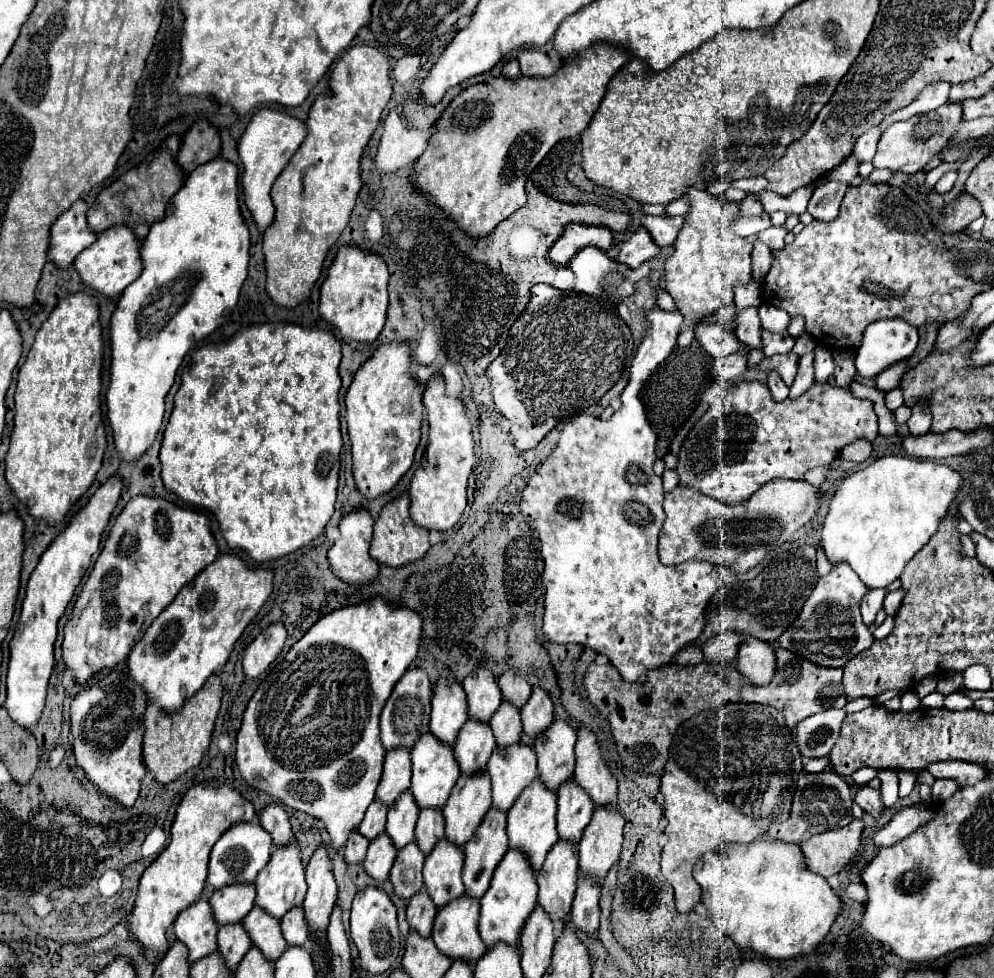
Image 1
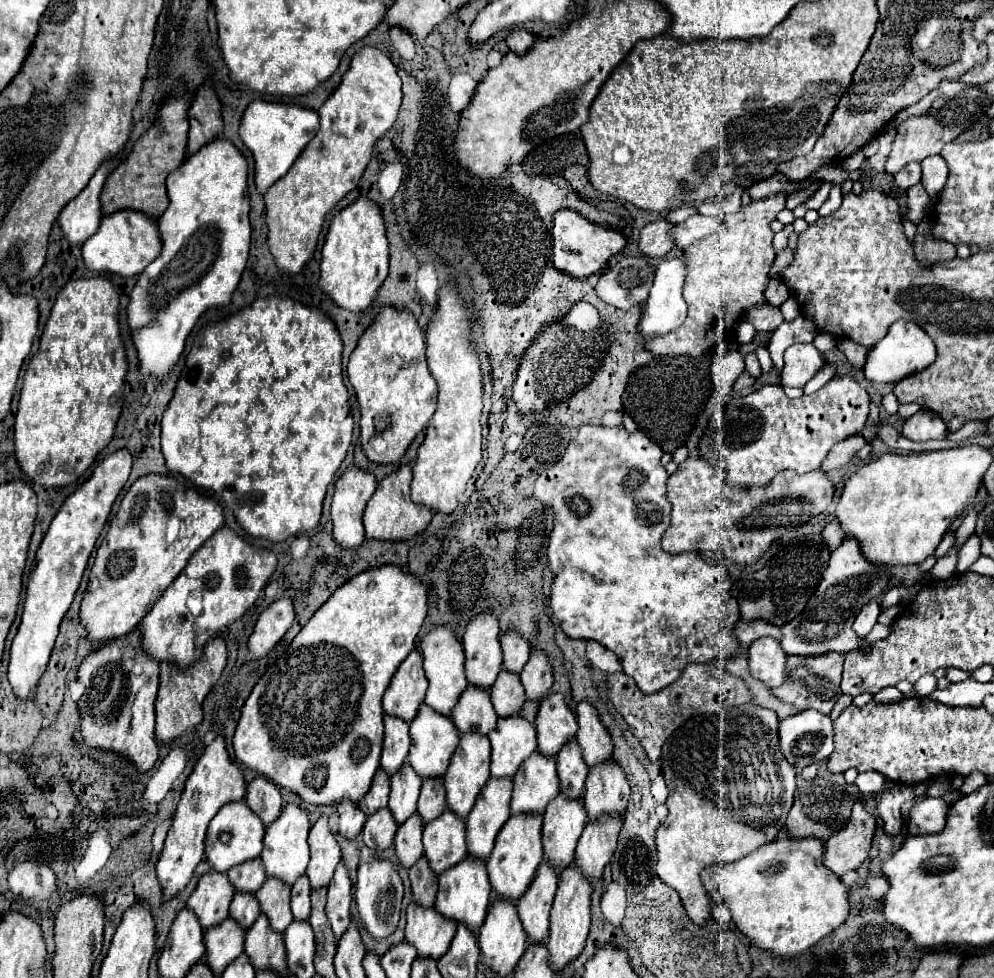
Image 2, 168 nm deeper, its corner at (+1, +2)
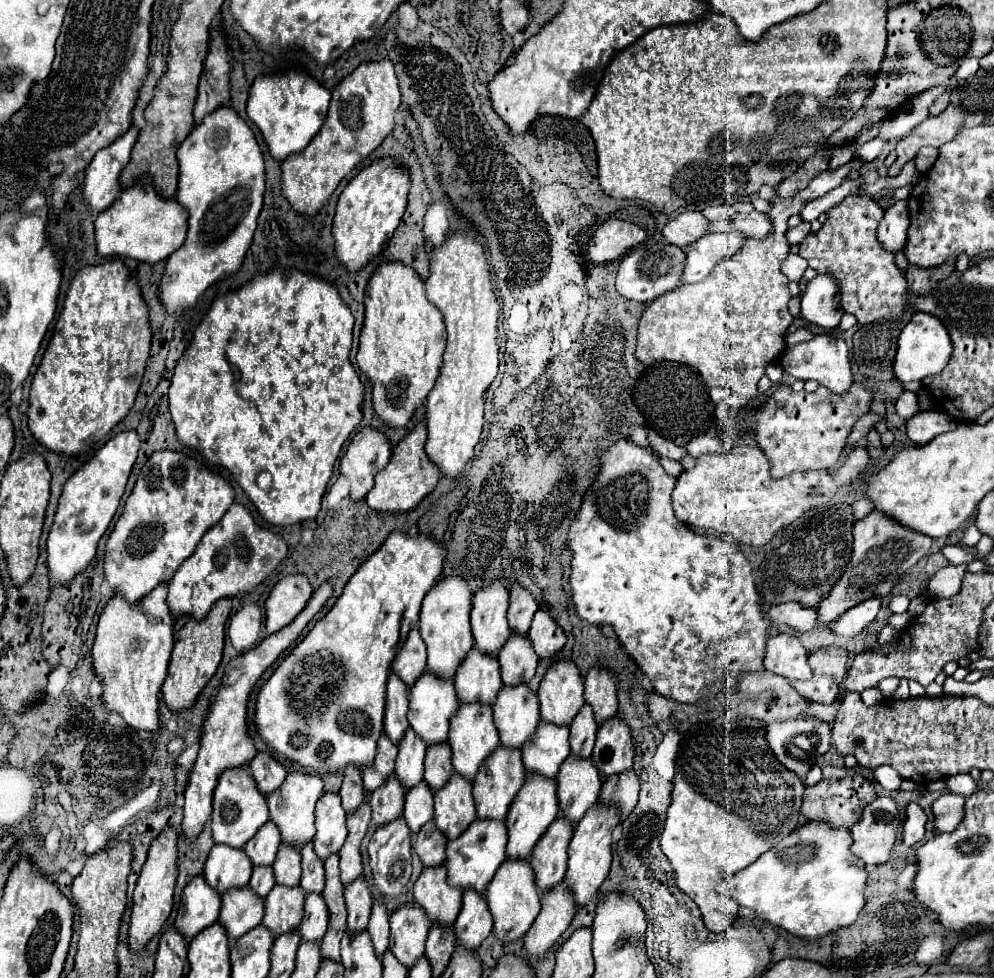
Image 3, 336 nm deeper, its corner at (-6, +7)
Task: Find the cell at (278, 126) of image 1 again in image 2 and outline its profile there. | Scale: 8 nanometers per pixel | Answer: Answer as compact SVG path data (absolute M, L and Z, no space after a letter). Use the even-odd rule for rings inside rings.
M253 100L241 118L239 136L245 142L245 146L253 152L255 158L255 184L261 194L277 182L297 160L297 156L303 152L303 148L309 144L309 140L319 130L319 114L311 108L303 108L297 104L279 104L279 102L267 102L267 100Z

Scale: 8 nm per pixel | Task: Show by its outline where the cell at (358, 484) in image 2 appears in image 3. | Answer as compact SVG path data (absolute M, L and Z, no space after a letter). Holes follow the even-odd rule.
M370 427L350 441L348 451L340 459L340 475L350 481L350 499L354 503L366 499L374 487L374 477L390 461L390 449L388 439Z

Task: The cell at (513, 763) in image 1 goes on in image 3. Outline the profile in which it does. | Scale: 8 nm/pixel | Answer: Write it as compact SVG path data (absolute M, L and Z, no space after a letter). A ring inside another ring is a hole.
M528 685L502 687L492 711L500 743L506 749L520 749L536 733L540 723L538 697Z

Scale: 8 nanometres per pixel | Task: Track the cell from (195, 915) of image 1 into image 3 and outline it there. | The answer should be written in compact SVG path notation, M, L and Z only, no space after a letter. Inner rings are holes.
M214 845L204 865L204 881L216 891L226 893L230 889L242 889L248 885L252 863L242 849L228 845Z

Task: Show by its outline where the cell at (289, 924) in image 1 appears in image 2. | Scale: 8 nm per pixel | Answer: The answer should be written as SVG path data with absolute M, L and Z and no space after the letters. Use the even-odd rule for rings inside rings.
M303 874L297 878L297 882L293 884L293 890L291 890L291 910L293 910L295 920L307 920L309 918L309 914L311 914L309 892L311 892L309 878L307 878L307 874Z

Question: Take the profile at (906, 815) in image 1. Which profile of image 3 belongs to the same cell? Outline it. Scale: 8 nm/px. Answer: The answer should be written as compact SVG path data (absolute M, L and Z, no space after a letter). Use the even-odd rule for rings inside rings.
M944 793L934 801L932 813L936 831L954 831L958 823L964 819L964 797Z

